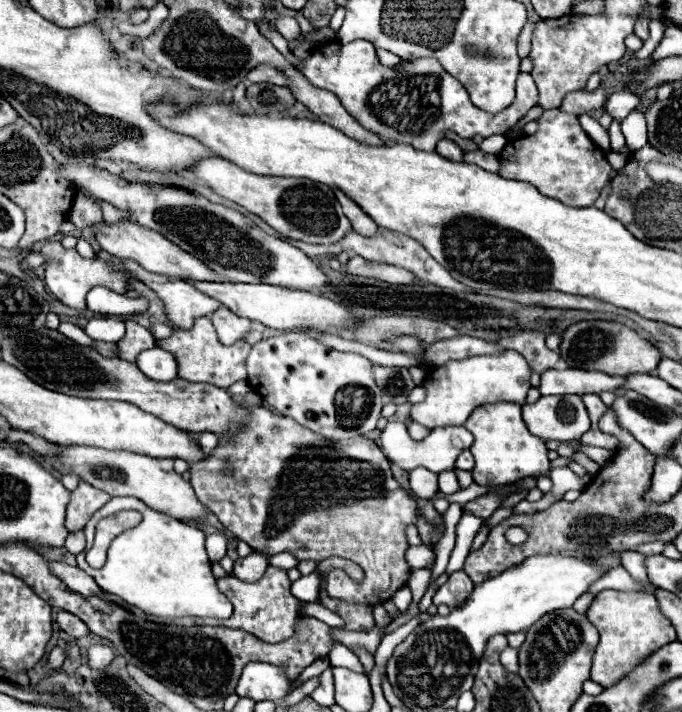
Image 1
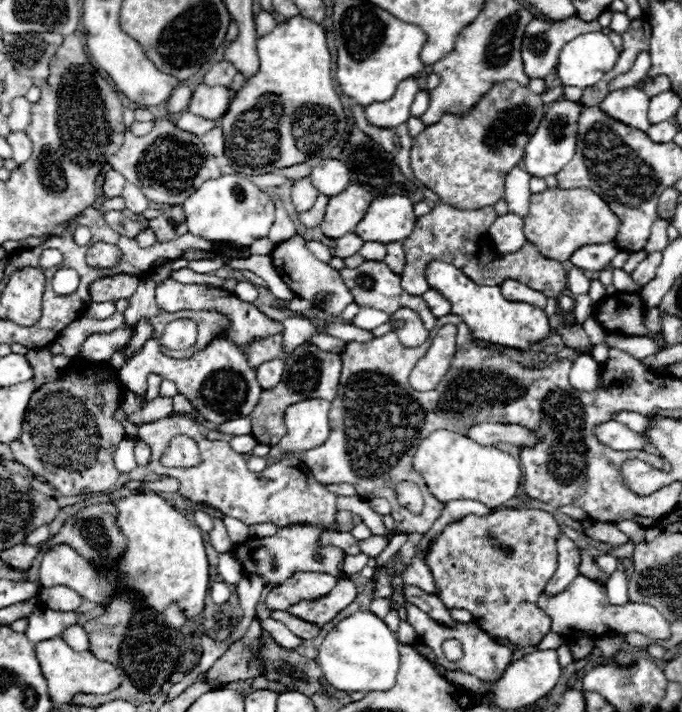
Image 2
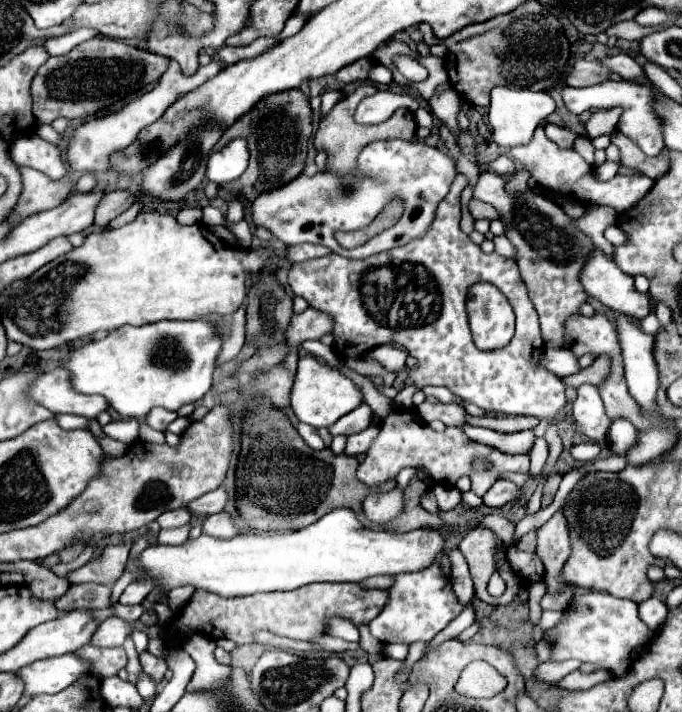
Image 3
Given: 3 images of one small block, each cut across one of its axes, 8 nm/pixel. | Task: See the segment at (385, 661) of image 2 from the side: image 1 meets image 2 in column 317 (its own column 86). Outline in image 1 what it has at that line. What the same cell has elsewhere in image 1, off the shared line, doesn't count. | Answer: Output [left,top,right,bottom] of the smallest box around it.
[86,644,114,670]

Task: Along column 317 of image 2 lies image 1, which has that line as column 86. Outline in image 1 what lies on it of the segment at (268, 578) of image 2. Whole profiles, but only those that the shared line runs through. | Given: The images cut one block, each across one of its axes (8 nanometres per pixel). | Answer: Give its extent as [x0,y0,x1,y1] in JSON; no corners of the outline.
[76,498,232,620]

